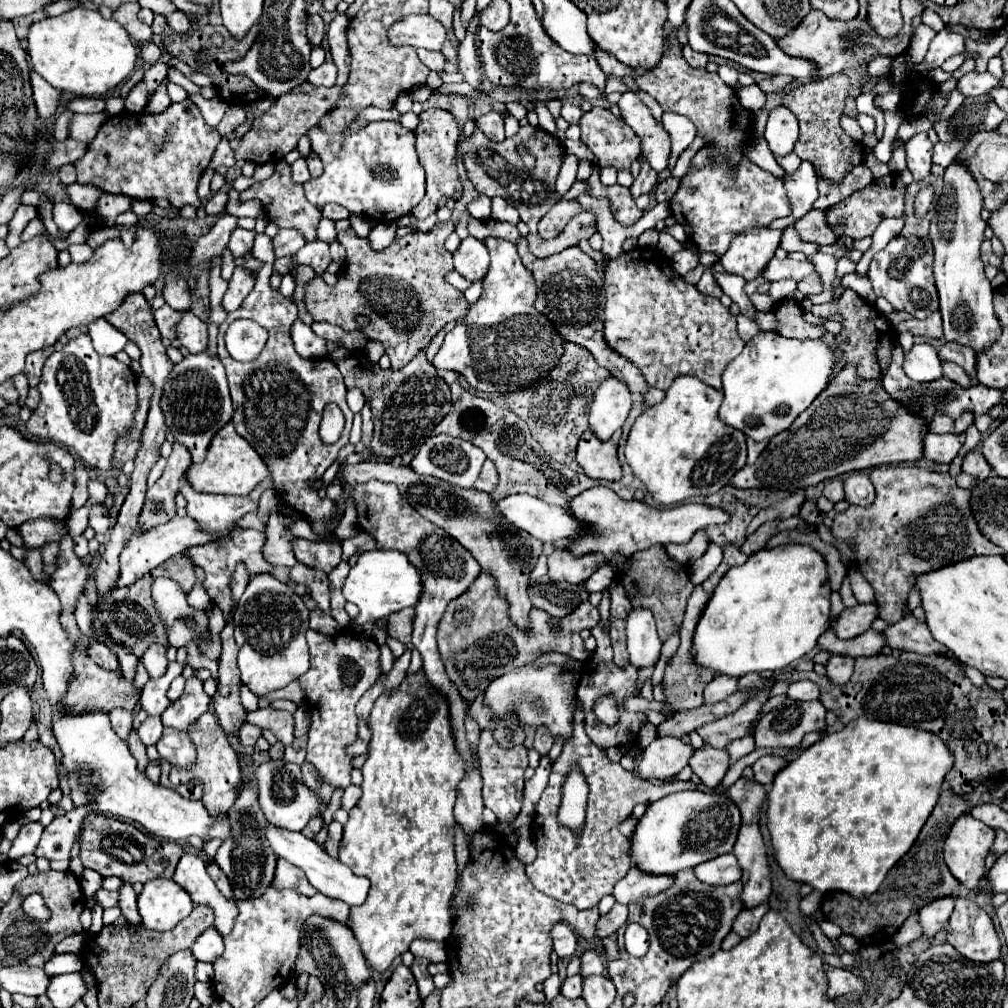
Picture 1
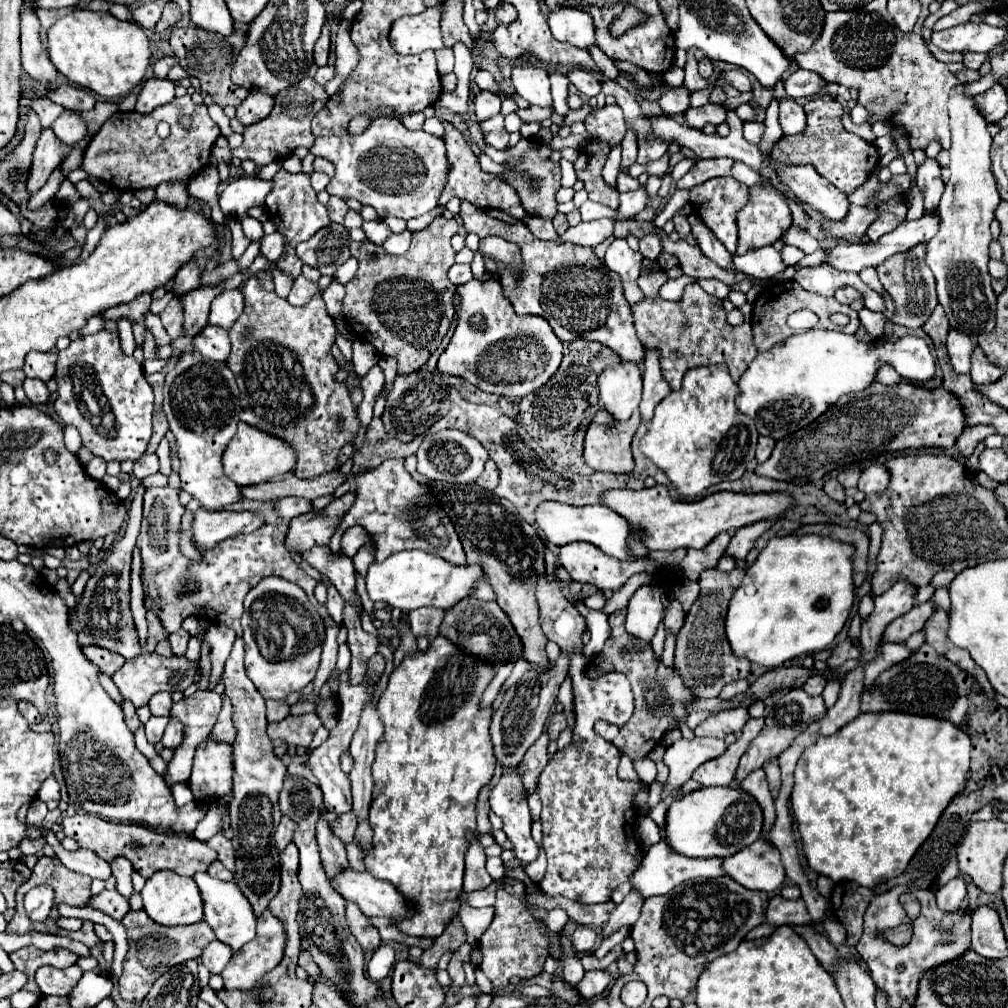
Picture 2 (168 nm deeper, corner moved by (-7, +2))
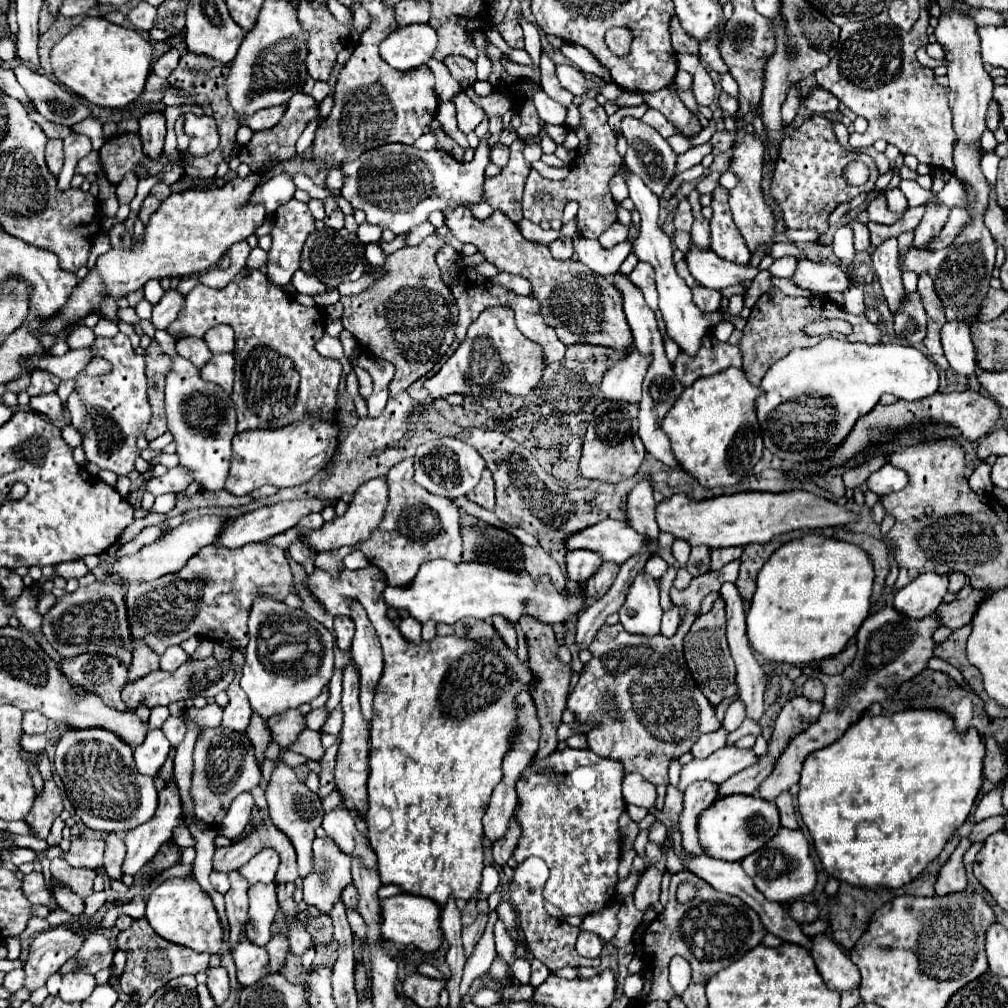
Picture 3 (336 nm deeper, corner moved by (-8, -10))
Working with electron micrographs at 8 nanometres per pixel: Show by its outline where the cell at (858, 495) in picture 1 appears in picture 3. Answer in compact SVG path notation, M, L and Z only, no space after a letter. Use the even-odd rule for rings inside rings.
M887 463L885 467L881 467L879 471L875 471L869 479L867 485L875 495L889 495L893 491L901 491L905 485L909 483L909 475L903 469L893 467L891 463Z

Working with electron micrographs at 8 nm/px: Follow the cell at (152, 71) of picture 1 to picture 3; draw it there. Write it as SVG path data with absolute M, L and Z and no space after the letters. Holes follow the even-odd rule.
M169 49L167 53L163 53L163 55L153 63L153 71L155 71L161 79L167 79L167 77L171 75L171 71L177 67L179 57L181 57L181 53L179 53L177 49Z

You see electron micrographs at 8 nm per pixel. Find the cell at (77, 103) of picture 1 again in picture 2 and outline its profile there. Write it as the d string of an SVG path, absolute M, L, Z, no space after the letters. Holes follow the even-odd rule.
M60 85L58 89L48 93L48 99L62 105L64 109L72 109L72 111L90 111L96 103L96 99L90 91L72 87L72 85Z

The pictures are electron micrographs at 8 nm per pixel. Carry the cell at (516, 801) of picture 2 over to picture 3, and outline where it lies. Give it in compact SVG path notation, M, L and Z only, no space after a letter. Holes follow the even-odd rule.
M527 859L525 863L519 863L515 873L513 873L513 881L509 885L509 901L513 903L513 907L517 909L519 915L519 929L523 933L523 941L529 949L529 953L539 959L541 963L545 963L549 969L561 969L561 967L599 967L599 959L587 959L581 957L575 949L575 941L579 935L579 927L571 927L569 923L561 923L559 919L551 917L545 911L543 905L543 887L545 881L549 877L549 869L541 859Z

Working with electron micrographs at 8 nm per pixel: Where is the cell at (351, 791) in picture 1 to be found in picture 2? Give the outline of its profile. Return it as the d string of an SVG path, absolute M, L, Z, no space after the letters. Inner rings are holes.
M348 811L348 813L344 813L338 821L332 823L332 829L336 831L336 835L338 835L344 843L348 843L348 839L352 839L352 835L354 835L354 831L356 831L356 825L358 825L356 815L354 815L352 811Z

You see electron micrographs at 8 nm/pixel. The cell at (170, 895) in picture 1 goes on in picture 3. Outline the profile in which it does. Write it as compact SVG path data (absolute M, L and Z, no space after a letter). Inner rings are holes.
M173 877L173 879L165 879L163 883L159 883L147 899L145 919L157 931L157 935L161 935L163 939L171 943L183 945L197 953L209 953L209 955L217 955L221 951L223 937L225 937L221 919L217 915L217 909L209 893L203 891L201 885L193 879Z

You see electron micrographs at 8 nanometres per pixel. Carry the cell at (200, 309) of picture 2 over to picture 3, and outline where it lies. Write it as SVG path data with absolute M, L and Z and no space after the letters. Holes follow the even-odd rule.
M179 339L177 353L189 359L197 369L201 369L211 359L211 351L205 347L203 339Z

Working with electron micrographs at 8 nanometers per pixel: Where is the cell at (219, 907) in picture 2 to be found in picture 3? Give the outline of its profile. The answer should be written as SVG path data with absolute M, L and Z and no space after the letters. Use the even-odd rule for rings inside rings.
M243 939L237 945L237 949L233 951L233 959L237 965L237 979L243 987L253 985L261 977L269 975L269 953L267 953L267 949L261 949L261 947L249 943L247 939Z

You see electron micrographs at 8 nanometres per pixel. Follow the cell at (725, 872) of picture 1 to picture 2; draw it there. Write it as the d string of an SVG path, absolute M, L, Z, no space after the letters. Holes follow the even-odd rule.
M758 839L756 843L744 847L744 851L724 859L722 869L740 885L766 893L776 891L786 877L778 849L764 839Z

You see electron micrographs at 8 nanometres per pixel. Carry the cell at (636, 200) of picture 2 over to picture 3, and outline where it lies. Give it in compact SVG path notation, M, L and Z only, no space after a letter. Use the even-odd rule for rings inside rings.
M617 221L617 223L613 223L609 229L605 229L605 231L601 233L599 243L601 243L603 249L611 249L611 247L615 247L617 243L625 241L625 239L627 239L627 233L629 233L629 229L623 227L623 225Z

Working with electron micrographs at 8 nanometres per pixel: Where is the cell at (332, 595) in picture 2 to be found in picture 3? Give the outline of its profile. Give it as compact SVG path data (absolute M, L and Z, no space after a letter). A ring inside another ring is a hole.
M337 617L335 619L335 637L341 651L349 651L355 635L355 623L349 617Z

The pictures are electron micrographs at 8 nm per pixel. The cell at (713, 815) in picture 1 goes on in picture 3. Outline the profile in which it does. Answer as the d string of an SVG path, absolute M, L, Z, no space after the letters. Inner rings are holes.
M727 795L717 799L705 811L705 815L701 815L699 835L701 835L701 845L705 847L709 857L725 861L741 861L749 853L763 847L773 835L777 835L779 827L781 823L775 803L755 795Z

